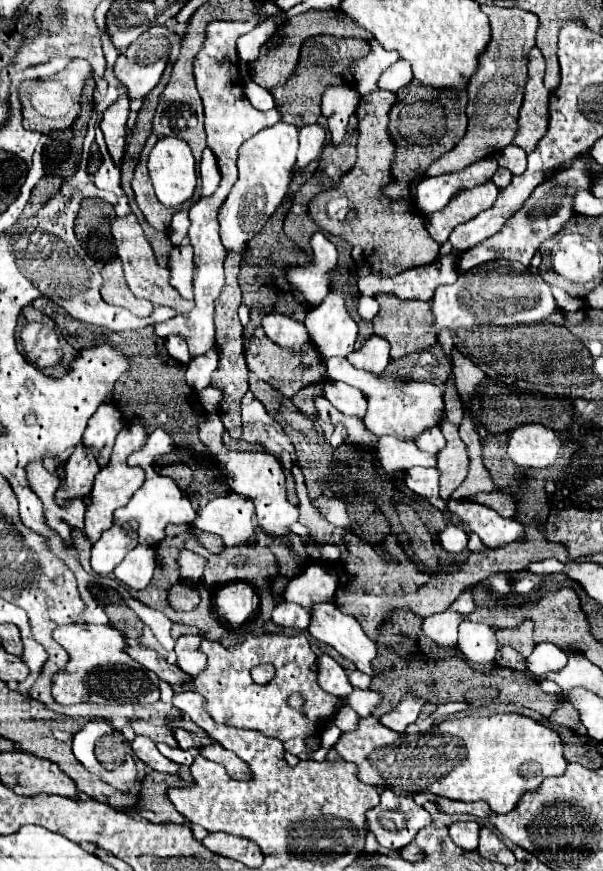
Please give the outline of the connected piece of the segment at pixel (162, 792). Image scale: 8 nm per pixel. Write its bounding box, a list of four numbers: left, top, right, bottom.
[136,765,194,825]

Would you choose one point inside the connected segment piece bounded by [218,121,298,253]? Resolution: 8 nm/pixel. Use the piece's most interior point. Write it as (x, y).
(265, 163)

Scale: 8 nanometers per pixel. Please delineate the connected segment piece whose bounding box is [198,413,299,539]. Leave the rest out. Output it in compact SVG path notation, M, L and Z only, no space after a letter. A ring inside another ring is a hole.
M206 413L204 421L198 423L198 437L202 445L208 449L210 459L226 475L226 481L232 487L232 491L254 501L258 527L268 537L286 539L290 535L290 525L299 520L299 512L298 507L292 507L290 501L286 499L286 475L284 475L280 459L266 451L230 451L224 447L222 435L224 431L222 431L220 417L216 413ZM256 481L262 481L262 483L256 487Z

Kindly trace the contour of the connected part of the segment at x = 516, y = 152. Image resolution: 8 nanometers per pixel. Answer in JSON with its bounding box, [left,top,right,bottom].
[494,145,526,173]

